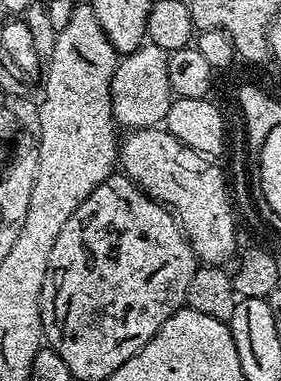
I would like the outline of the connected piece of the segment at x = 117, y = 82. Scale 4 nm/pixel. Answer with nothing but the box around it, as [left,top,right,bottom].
[109,42,175,129]

